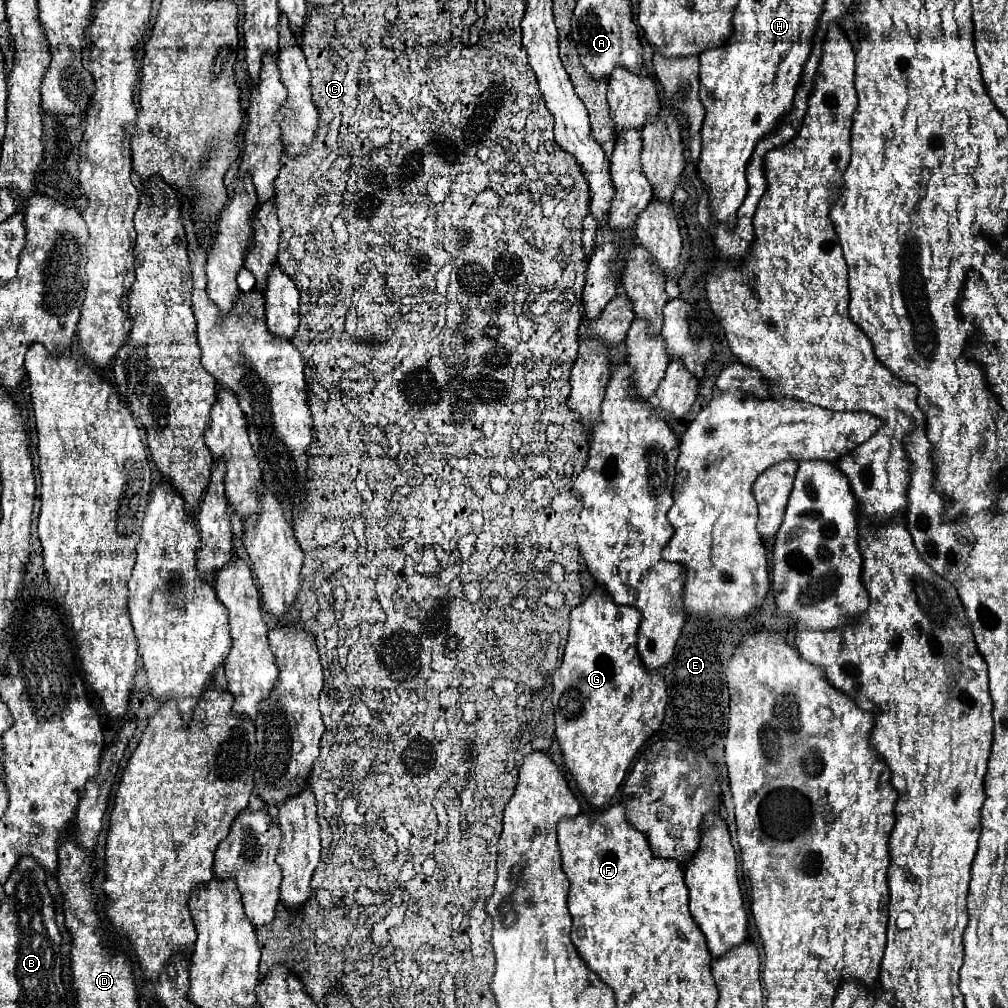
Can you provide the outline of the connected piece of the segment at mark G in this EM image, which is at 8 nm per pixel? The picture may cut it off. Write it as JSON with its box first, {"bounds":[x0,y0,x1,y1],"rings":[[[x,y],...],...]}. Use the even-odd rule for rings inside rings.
{"bounds":[552,588,666,808],"rings":[[[596,588],[582,604],[570,612],[570,634],[562,666],[552,676],[552,702],[556,718],[556,738],[562,750],[564,766],[576,780],[578,790],[594,808],[606,808],[620,788],[628,766],[640,746],[660,728],[666,710],[666,682],[658,672],[648,672],[636,652],[636,630],[640,612],[630,606],[618,606],[612,598]]]}

